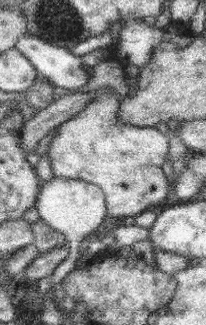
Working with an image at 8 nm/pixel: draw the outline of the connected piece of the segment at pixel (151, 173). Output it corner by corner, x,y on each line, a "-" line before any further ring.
108,87
99,88
99,90
95,91
97,91
95,100
91,100
91,102
89,102
89,104
87,104
87,106
85,106
85,108
83,108
83,110
81,110
79,114
75,114
75,116
71,117
69,120
63,122
63,124
59,124
57,126
57,134
55,134
55,137
51,139
49,143
47,143
49,145
49,150
47,151
47,153
49,156
49,160
51,161
51,169
54,176
85,180
99,186
99,188
101,188
101,190
103,191
106,200
106,210
108,216
114,216
118,218
129,216
136,217
138,214
141,214
152,205
160,206
161,203
169,201
172,197
171,182
168,176
163,173
163,169
161,167
167,161
168,140
170,136
164,135
156,127
137,127
117,122
117,111
119,111
120,99
116,96
114,90

